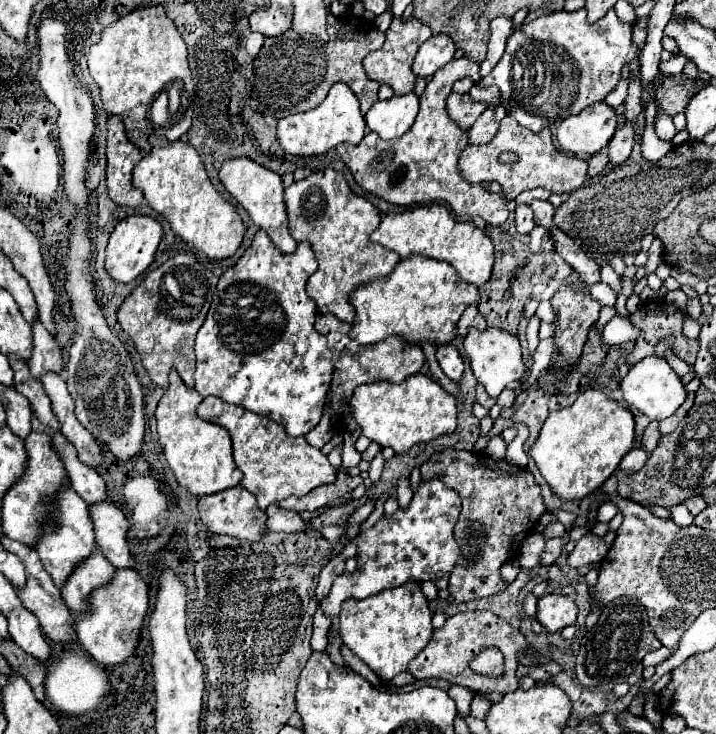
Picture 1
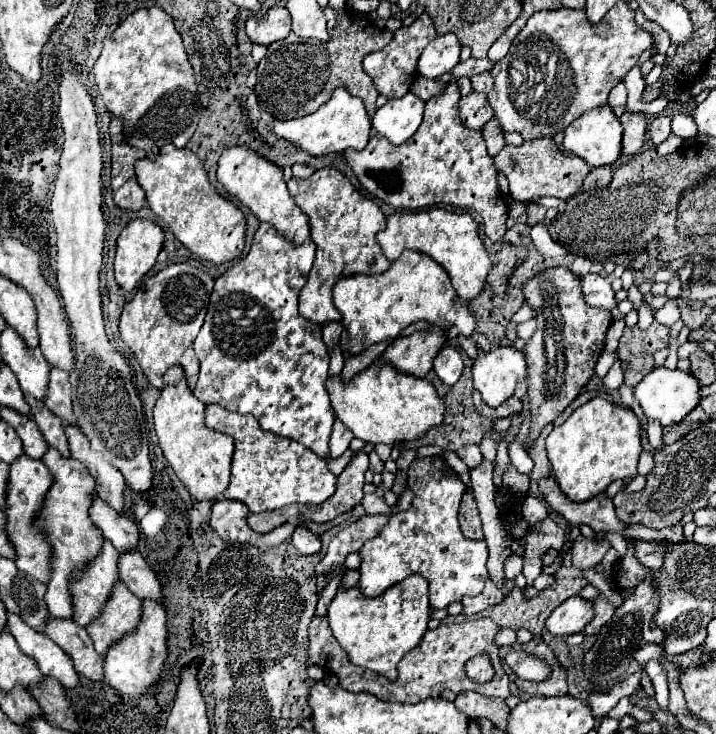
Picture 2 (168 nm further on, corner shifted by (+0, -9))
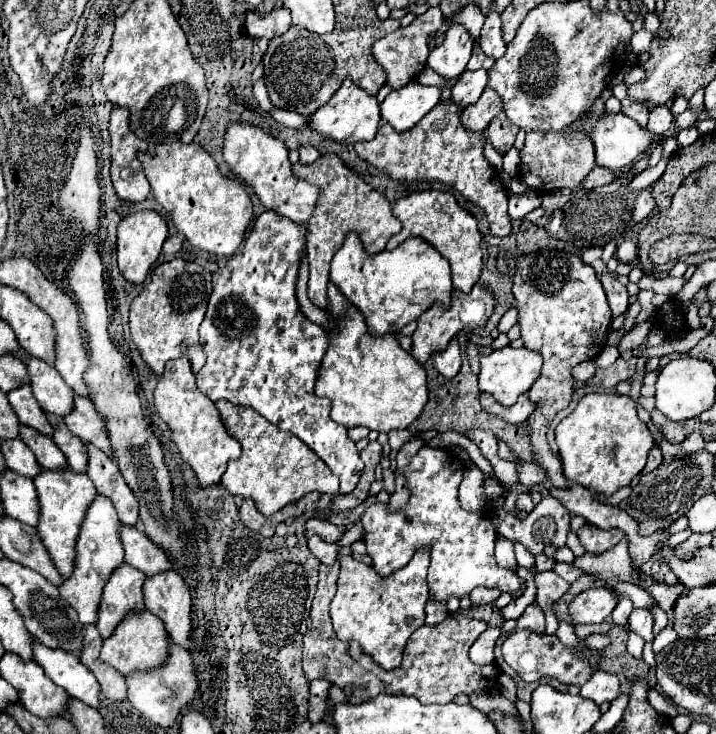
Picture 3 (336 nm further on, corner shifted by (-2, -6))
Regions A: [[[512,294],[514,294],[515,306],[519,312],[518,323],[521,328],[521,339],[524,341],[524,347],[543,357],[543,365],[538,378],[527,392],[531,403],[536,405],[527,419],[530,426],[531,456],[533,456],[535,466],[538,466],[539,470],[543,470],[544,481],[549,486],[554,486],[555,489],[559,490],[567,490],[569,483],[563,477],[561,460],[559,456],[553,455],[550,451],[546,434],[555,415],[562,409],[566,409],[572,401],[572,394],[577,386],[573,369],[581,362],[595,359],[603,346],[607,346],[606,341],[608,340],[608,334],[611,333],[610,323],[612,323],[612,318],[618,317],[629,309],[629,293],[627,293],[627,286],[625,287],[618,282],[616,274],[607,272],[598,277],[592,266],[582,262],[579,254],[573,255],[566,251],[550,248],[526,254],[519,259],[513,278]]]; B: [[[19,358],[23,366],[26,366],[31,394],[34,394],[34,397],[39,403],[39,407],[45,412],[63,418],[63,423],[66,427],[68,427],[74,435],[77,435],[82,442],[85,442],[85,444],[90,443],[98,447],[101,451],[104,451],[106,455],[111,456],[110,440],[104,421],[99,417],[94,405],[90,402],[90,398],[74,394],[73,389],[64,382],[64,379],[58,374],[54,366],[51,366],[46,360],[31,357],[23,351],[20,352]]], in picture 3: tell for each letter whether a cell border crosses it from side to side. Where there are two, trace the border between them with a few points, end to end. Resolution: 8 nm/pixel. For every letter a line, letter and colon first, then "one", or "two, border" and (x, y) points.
A: two, border (599, 277), (607, 305), (613, 316)
B: two, border (74, 394), (70, 409), (63, 417)

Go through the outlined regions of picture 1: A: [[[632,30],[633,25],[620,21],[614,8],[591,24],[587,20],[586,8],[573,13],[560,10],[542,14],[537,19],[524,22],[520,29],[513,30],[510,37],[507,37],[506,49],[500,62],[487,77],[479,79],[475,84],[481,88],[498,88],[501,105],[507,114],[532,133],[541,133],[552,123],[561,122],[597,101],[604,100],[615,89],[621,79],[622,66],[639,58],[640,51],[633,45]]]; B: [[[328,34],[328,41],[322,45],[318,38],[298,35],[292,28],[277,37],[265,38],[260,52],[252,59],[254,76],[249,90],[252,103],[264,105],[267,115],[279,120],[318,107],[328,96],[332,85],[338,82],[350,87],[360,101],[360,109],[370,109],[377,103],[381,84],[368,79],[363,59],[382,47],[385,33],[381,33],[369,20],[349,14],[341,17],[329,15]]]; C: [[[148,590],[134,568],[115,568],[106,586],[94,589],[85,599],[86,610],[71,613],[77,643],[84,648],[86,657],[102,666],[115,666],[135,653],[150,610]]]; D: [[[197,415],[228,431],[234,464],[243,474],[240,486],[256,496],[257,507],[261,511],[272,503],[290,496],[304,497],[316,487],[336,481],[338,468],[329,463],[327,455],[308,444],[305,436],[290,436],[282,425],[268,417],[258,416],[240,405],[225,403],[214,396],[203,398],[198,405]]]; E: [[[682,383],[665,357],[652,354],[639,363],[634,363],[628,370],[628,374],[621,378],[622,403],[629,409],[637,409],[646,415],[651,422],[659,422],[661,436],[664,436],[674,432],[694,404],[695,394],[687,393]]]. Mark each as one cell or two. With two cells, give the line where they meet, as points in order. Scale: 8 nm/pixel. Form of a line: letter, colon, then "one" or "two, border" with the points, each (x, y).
A: one
B: one
C: one
D: one
E: two, border (688, 393), (679, 406), (669, 416), (659, 422)

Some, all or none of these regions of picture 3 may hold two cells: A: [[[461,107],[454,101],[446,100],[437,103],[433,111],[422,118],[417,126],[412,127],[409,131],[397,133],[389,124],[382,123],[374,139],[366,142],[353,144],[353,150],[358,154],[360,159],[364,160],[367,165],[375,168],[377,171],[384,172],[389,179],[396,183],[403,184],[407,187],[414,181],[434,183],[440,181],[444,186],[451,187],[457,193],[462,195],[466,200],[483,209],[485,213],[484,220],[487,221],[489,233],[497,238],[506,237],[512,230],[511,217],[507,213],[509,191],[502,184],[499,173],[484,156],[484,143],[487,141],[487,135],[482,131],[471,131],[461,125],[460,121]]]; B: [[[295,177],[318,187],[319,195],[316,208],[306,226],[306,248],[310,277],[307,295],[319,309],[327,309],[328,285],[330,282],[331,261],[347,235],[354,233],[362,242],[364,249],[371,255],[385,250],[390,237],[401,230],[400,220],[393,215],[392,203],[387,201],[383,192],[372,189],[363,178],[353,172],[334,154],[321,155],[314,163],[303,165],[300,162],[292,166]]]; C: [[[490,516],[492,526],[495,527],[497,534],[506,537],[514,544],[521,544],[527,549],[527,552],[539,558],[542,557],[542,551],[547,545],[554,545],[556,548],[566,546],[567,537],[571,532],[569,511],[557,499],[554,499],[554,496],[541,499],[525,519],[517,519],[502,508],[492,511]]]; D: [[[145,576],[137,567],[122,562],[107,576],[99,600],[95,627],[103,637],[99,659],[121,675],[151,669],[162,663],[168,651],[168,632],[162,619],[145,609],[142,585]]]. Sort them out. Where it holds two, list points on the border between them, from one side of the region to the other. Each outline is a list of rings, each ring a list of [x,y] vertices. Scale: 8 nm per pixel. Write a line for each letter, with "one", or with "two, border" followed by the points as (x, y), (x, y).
A: one
B: one
C: one
D: two, border (144, 608), (133, 608), (130, 610), (115, 625), (111, 633), (103, 639)

